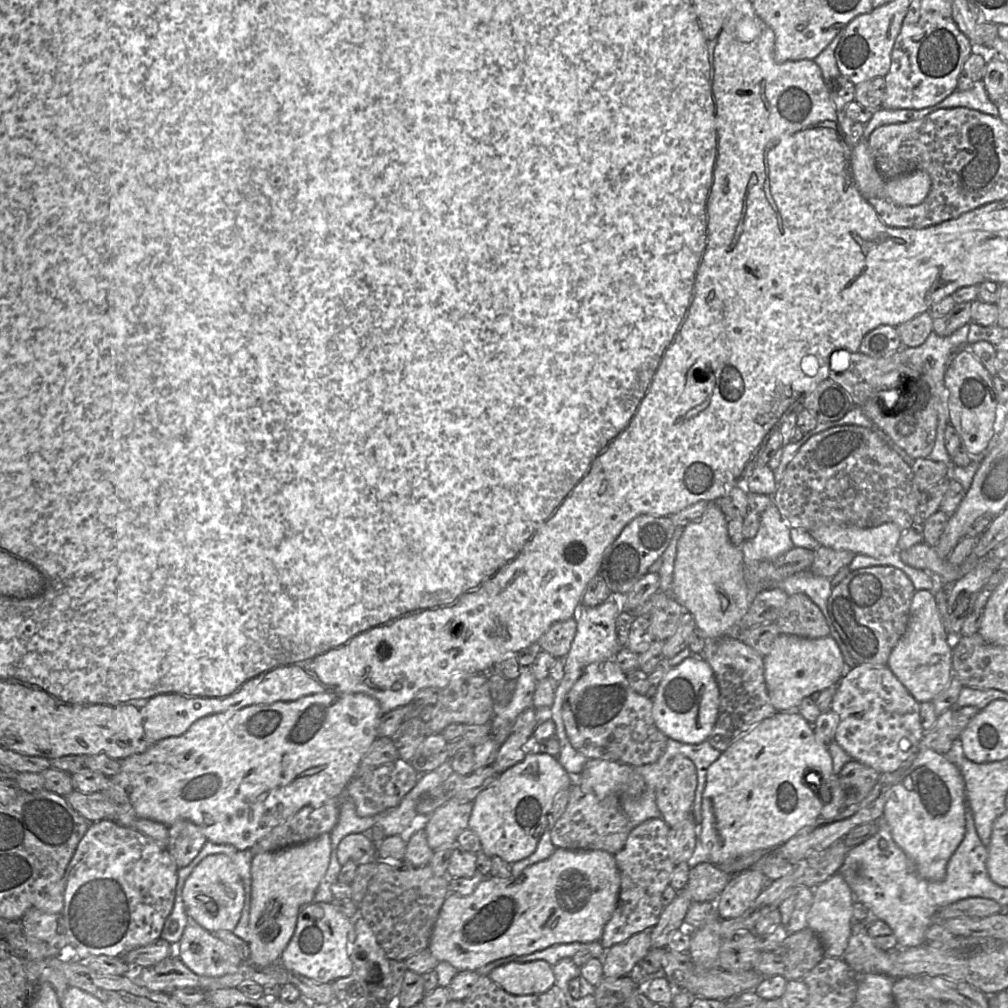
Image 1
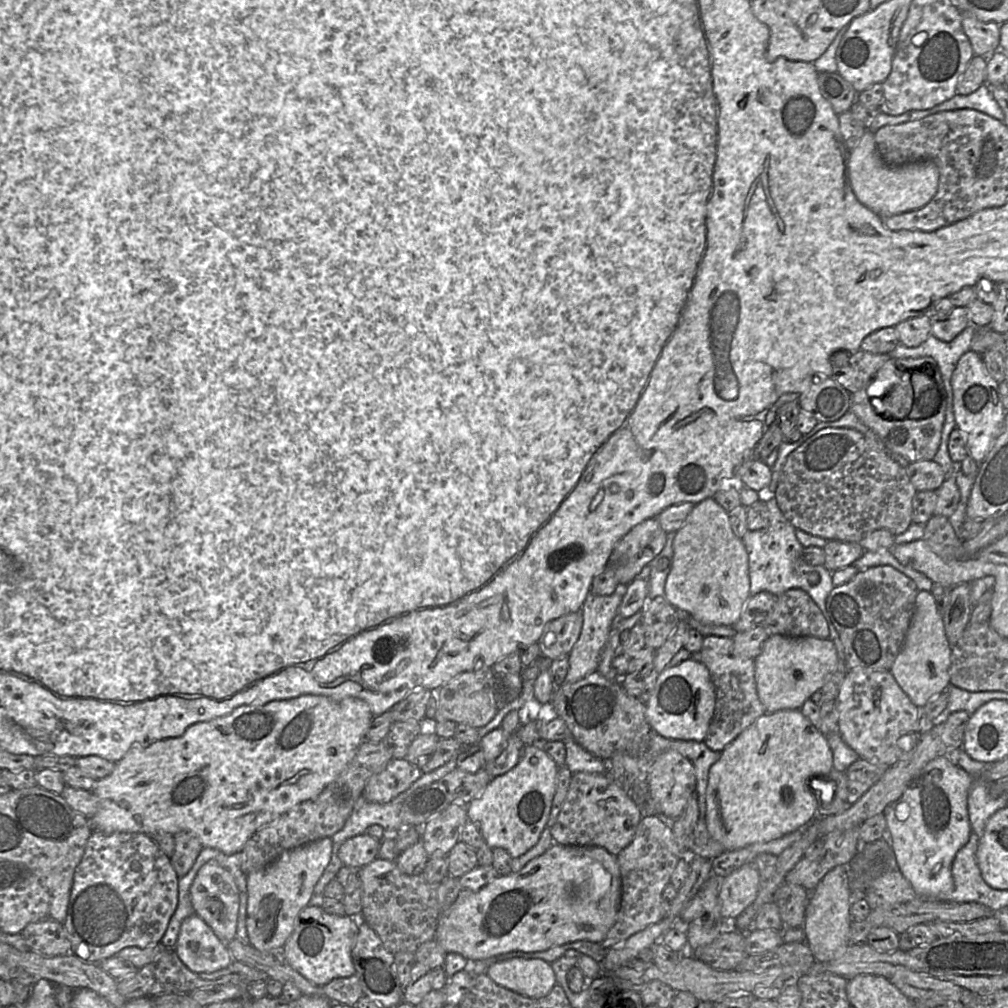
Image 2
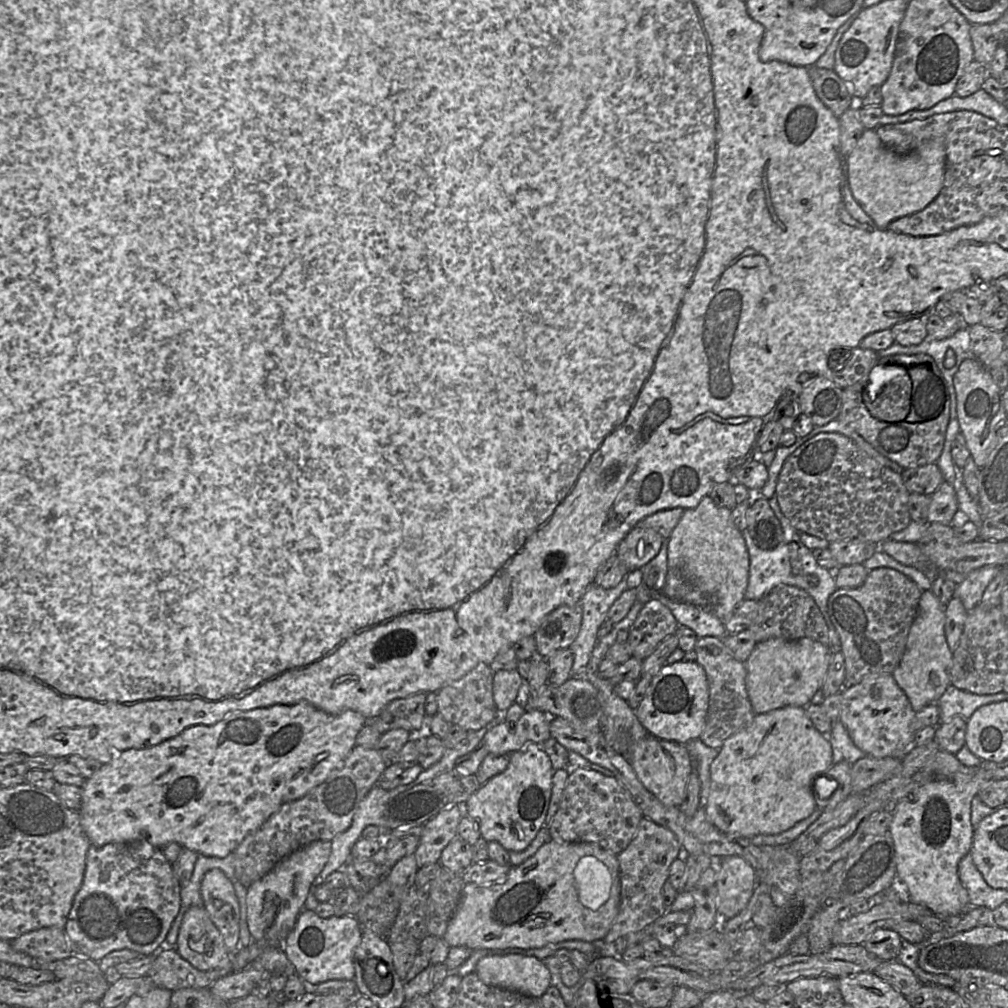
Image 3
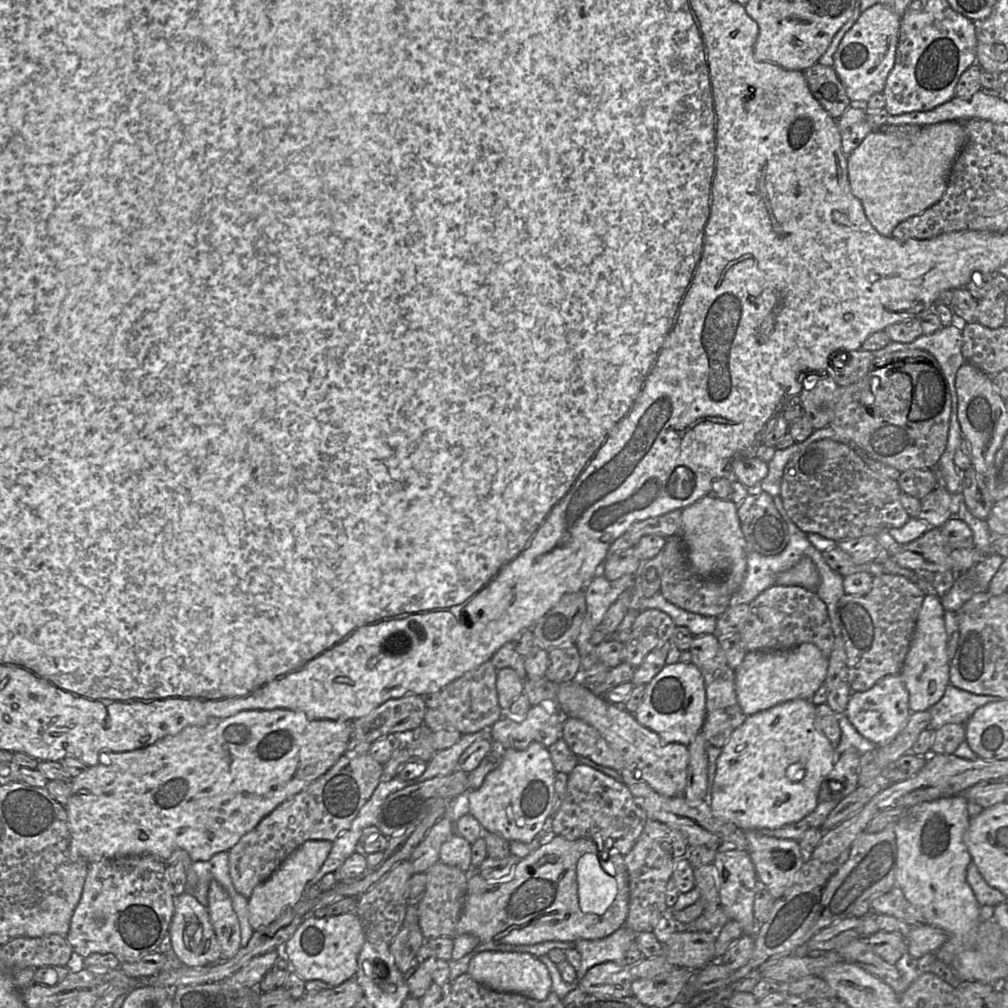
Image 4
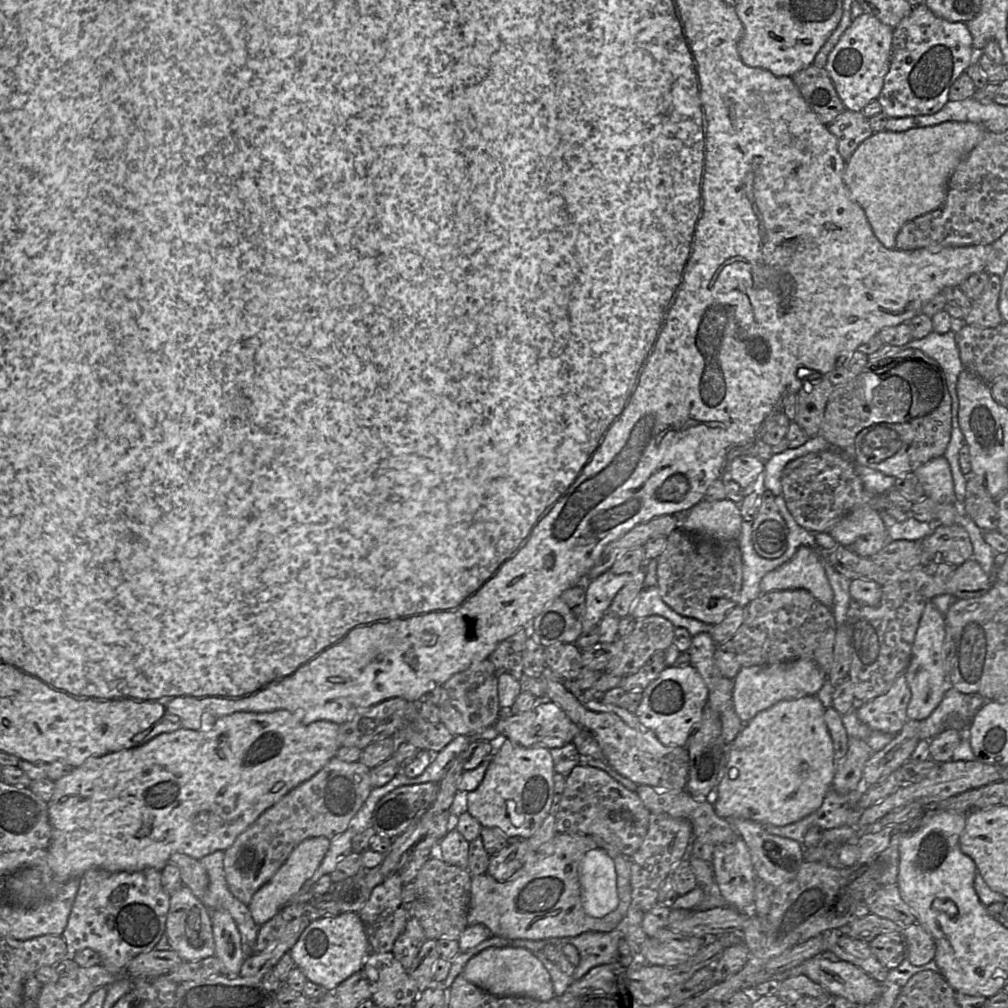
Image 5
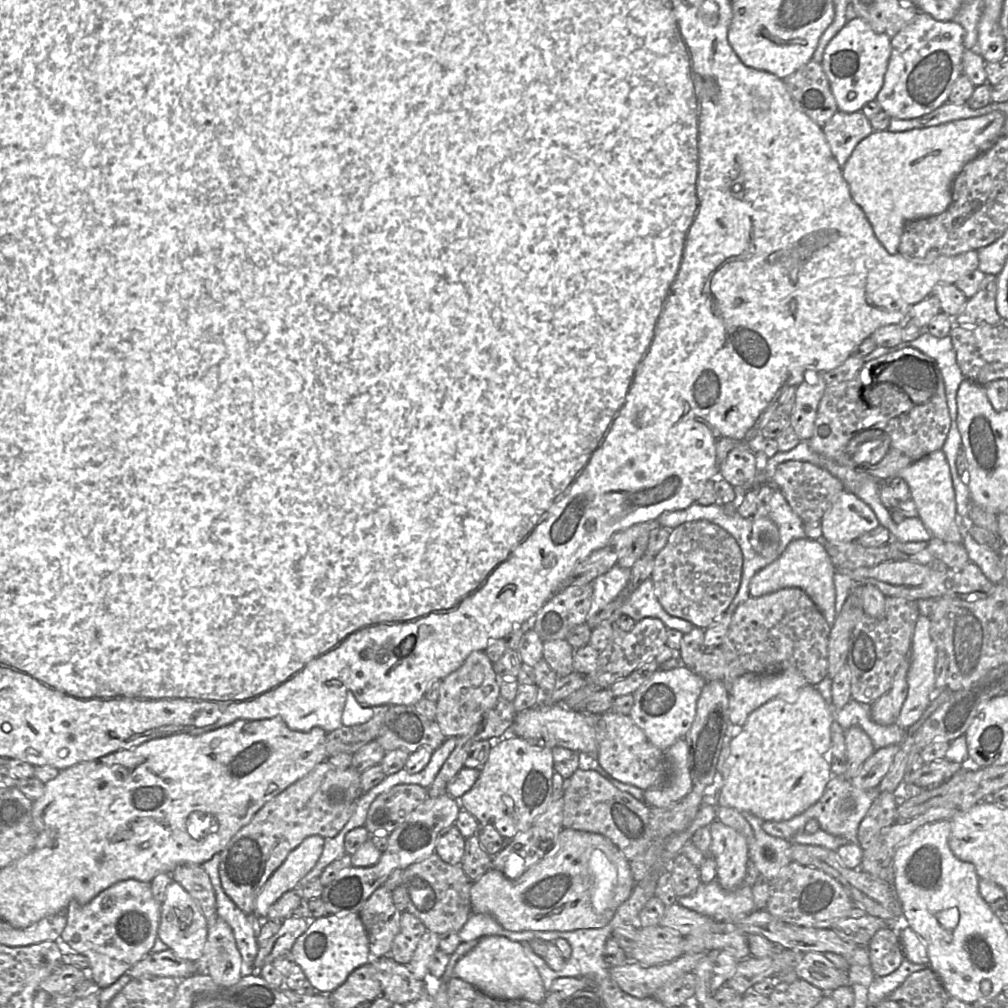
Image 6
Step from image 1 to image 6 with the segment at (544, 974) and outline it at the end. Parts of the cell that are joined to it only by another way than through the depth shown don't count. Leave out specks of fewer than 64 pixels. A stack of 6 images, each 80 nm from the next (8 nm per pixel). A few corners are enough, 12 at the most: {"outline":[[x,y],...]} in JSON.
{"outline":[[481,938],[454,977],[499,1000],[548,995],[522,944]]}

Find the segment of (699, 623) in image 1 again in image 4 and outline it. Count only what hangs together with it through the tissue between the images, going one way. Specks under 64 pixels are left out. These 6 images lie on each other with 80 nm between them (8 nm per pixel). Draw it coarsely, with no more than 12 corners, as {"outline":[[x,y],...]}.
{"outline":[[704,496],[684,508],[678,535],[692,571],[727,567],[735,593],[747,544],[737,505]]}

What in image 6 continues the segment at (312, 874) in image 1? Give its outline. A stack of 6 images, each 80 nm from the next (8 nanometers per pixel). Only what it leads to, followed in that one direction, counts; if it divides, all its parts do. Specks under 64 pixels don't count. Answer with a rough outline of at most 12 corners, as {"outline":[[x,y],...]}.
{"outline":[[312,835],[288,854],[258,893],[254,915],[295,889],[314,868],[325,838]]}

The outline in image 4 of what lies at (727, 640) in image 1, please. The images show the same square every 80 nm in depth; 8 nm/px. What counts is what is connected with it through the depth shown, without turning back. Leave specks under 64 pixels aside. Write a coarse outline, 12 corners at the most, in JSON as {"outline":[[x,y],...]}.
{"outline":[[714,634],[694,636],[692,663],[706,690],[702,726],[722,748],[748,717],[735,670]]}

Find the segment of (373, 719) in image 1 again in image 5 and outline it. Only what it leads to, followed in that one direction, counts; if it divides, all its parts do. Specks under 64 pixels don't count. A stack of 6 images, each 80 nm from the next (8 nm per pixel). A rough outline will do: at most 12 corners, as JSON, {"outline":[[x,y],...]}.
{"outline":[[236,712],[55,781],[48,865],[225,851],[339,725]]}

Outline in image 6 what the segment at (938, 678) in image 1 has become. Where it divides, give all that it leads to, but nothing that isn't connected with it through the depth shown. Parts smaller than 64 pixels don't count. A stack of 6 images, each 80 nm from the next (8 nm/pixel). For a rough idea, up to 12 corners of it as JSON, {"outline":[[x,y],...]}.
{"outline":[[919,615],[911,642],[908,695],[896,724],[909,729],[944,689],[935,688],[937,647]]}

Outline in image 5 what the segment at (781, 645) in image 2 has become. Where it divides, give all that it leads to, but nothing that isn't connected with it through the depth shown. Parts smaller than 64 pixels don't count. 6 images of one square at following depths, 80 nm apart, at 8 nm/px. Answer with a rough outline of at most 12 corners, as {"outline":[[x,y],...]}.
{"outline":[[812,660],[741,667],[733,704],[748,723],[781,700],[816,695]]}

